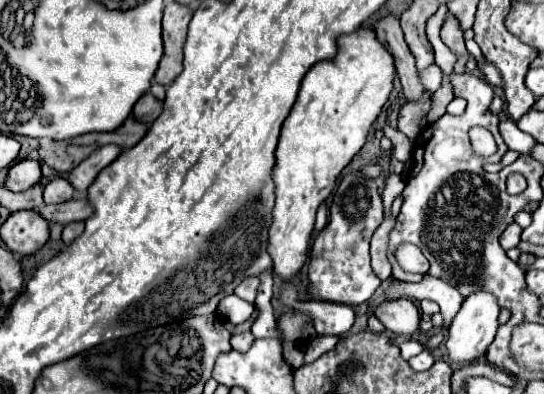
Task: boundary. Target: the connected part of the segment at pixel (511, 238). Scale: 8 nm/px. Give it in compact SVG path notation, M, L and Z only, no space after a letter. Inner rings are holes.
M512 222L512 224L502 232L502 236L500 236L500 246L502 246L504 250L510 250L510 248L518 246L518 244L520 244L520 234L522 234L522 228L520 228L516 222Z

